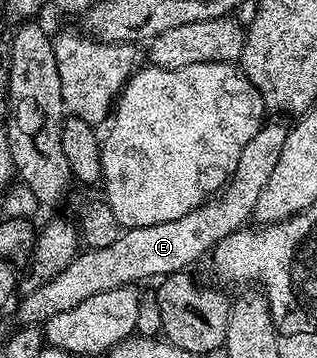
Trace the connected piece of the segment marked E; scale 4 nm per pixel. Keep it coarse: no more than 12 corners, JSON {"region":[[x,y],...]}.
{"region":[[271,122],[218,194],[84,249],[26,295],[19,326],[109,288],[184,273],[252,221],[285,148]]}

